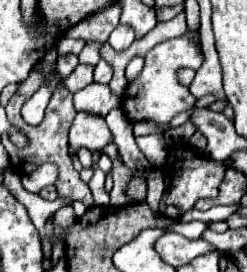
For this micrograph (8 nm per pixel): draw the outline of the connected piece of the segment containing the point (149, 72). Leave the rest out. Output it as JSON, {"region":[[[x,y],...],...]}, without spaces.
{"region":[[[188,33],[178,37],[178,39],[170,39],[164,43],[158,43],[156,47],[152,47],[146,55],[146,63],[142,73],[128,83],[124,95],[122,95],[122,105],[124,107],[124,115],[130,123],[136,121],[152,121],[156,125],[168,125],[170,119],[180,113],[180,111],[188,111],[194,107],[196,97],[188,91],[188,87],[180,85],[178,81],[178,69],[200,69],[204,61],[204,55],[200,51],[200,45],[194,37],[190,37]]]}

